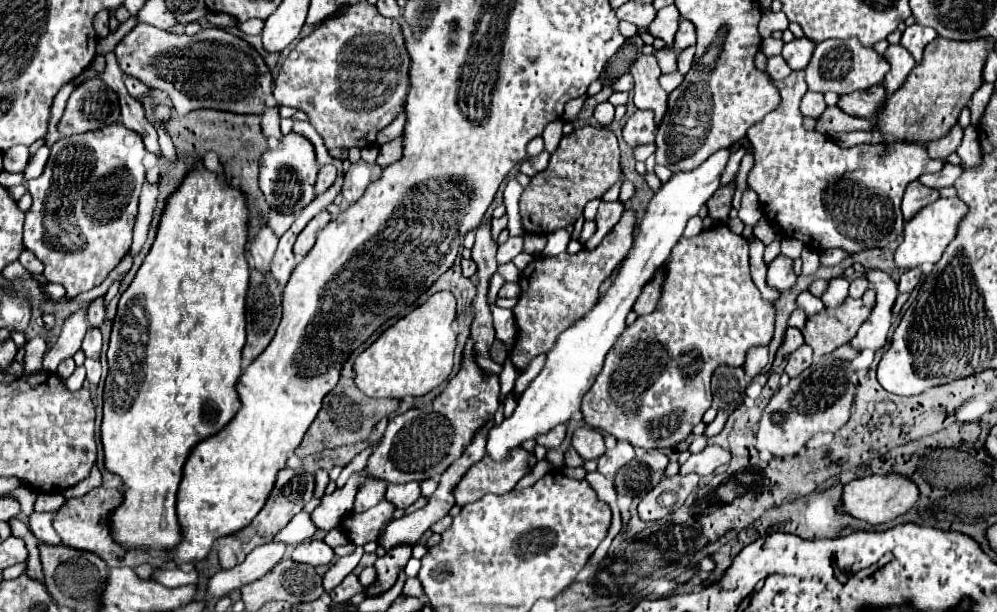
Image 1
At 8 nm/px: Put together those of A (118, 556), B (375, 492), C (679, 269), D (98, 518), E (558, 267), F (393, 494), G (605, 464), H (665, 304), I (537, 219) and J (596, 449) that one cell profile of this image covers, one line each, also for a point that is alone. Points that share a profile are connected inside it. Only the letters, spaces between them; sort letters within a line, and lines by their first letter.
A D
B
C H
E
F
G
I
J

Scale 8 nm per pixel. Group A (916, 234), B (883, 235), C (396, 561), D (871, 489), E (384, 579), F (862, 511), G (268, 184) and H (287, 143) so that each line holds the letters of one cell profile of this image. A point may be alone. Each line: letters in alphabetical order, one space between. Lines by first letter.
A
B
C E
D F
G H

